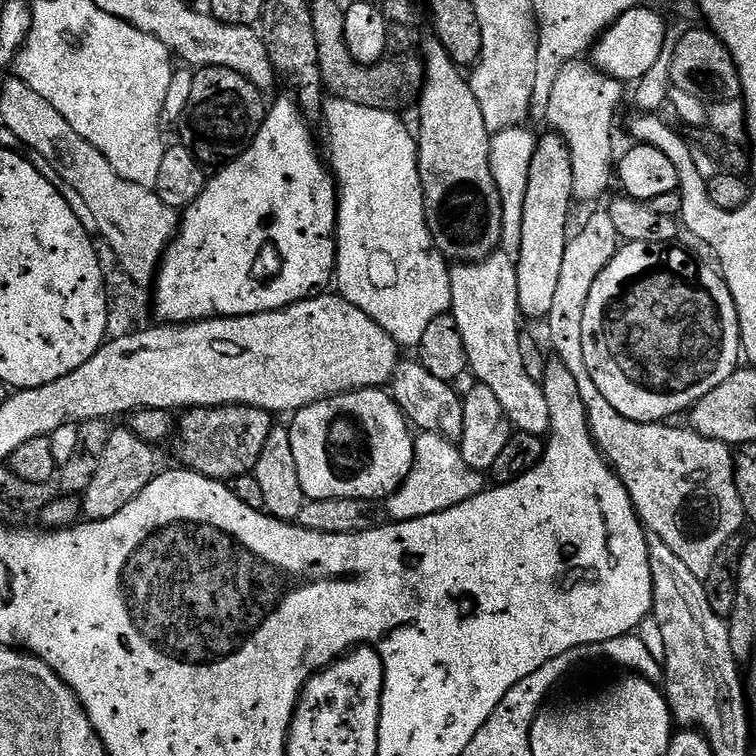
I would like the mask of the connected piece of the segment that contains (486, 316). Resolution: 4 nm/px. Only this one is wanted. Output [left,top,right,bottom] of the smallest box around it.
[446,250,552,437]

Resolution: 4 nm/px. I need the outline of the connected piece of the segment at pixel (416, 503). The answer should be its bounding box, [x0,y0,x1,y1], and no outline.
[386,432,485,521]

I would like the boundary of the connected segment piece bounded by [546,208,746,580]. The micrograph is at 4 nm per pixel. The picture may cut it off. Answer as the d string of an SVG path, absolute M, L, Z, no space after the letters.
M600 208L592 213L578 234L573 233L569 237L565 257L562 258L557 292L554 294L550 314L546 318L550 342L556 350L557 359L570 370L574 382L578 384L582 402L586 402L588 428L592 431L592 439L595 440L596 447L603 452L604 459L611 464L613 472L626 486L641 524L648 532L658 534L658 538L662 538L662 542L666 542L666 546L670 546L670 550L674 550L674 554L678 554L678 558L686 562L686 567L696 577L705 580L710 574L710 566L714 566L714 558L718 558L718 550L725 548L731 540L737 539L736 531L742 526L745 527L746 524L742 498L738 498L733 449L717 440L702 438L688 426L671 428L671 423L668 422L643 424L634 422L630 418L622 418L622 414L618 414L618 410L614 410L614 406L610 406L610 402L606 402L602 394L598 394L598 386L594 386L583 357L582 317L585 313L586 301L595 279L609 264L619 247L620 239L606 208Z

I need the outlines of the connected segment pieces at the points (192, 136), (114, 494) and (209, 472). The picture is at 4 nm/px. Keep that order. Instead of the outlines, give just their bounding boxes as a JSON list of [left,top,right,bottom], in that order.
[[178,68,266,170],[82,426,158,520],[174,404,274,482]]

